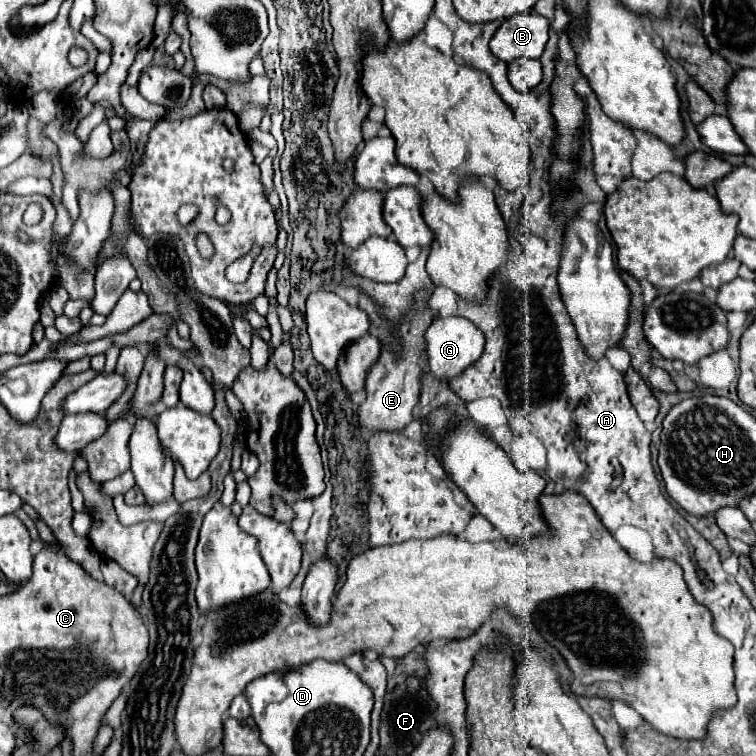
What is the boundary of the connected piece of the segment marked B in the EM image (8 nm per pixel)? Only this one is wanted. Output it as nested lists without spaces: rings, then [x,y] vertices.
[[[515,14],[493,34],[489,42],[491,52],[503,62],[513,62],[517,58],[539,58],[549,40],[549,26],[551,22],[541,14]]]

